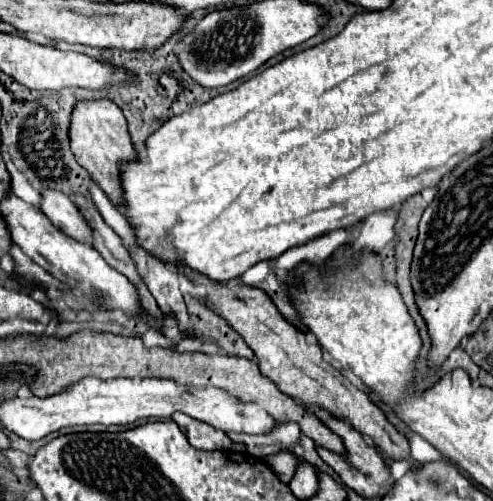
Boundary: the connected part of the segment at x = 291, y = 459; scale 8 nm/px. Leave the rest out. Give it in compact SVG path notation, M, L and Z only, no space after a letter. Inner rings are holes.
M279 451L279 453L271 453L265 457L265 463L269 465L269 469L279 477L279 481L289 483L295 475L295 469L299 465L299 459L295 453L291 451Z

